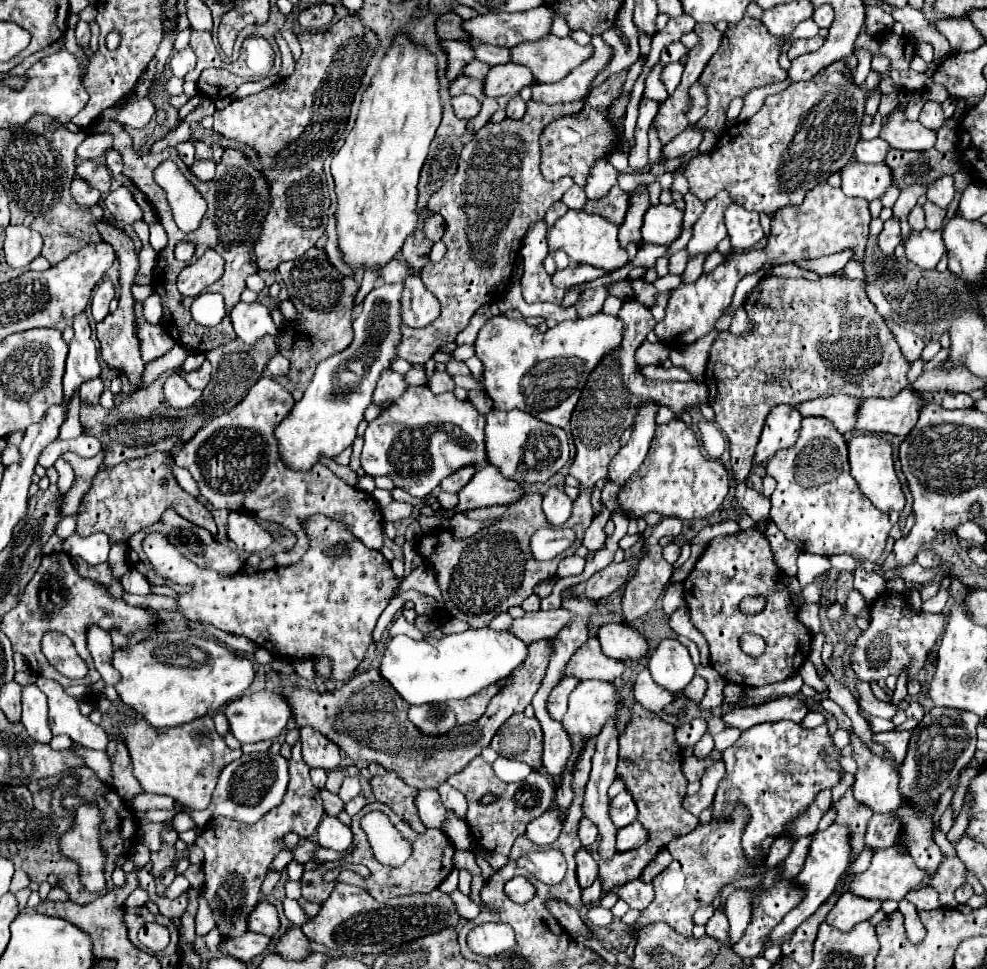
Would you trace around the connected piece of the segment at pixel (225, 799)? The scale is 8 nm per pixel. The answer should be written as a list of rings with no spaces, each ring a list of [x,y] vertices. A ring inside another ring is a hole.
[[[253,752],[243,754],[241,758],[233,760],[229,766],[223,768],[217,788],[213,790],[213,800],[207,810],[194,811],[186,809],[197,826],[205,826],[217,816],[225,816],[231,820],[239,820],[243,824],[255,824],[263,814],[267,814],[271,808],[277,808],[287,792],[289,784],[289,772],[287,772],[287,760],[281,754],[271,752]]]

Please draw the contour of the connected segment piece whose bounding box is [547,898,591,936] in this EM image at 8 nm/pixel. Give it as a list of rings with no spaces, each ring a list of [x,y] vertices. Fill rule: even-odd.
[[[551,898],[549,900],[549,904],[547,904],[547,908],[549,908],[549,912],[559,920],[559,924],[565,928],[565,930],[569,930],[571,934],[575,934],[575,936],[591,936],[591,932],[589,932],[589,928],[585,926],[585,922],[581,920],[581,916],[579,916],[579,912],[575,910],[575,908],[571,908],[567,902],[561,902],[561,900],[557,900],[557,898]]]

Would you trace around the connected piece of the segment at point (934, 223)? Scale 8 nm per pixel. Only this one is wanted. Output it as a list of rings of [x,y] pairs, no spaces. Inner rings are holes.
[[[929,200],[923,204],[923,210],[925,210],[925,218],[927,218],[927,228],[929,228],[929,230],[941,228],[943,218],[945,218],[945,210],[939,208],[937,204],[929,202]]]

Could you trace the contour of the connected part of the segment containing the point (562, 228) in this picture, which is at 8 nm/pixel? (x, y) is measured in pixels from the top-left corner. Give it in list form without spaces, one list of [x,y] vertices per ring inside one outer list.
[[[569,210],[565,216],[561,216],[557,224],[547,232],[551,252],[557,248],[563,248],[573,262],[591,264],[605,270],[619,270],[629,264],[627,250],[619,244],[617,236],[619,236],[619,226],[615,226],[611,220],[597,214],[575,212],[575,210]]]

